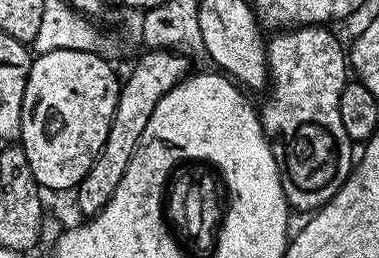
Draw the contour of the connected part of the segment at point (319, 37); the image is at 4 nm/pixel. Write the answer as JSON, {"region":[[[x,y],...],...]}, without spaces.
{"region":[[[295,26],[269,37],[266,45],[270,97],[260,104],[262,134],[278,163],[282,189],[291,209],[313,214],[344,186],[356,164],[356,148],[340,119],[340,94],[348,82],[348,52],[326,26]]]}

